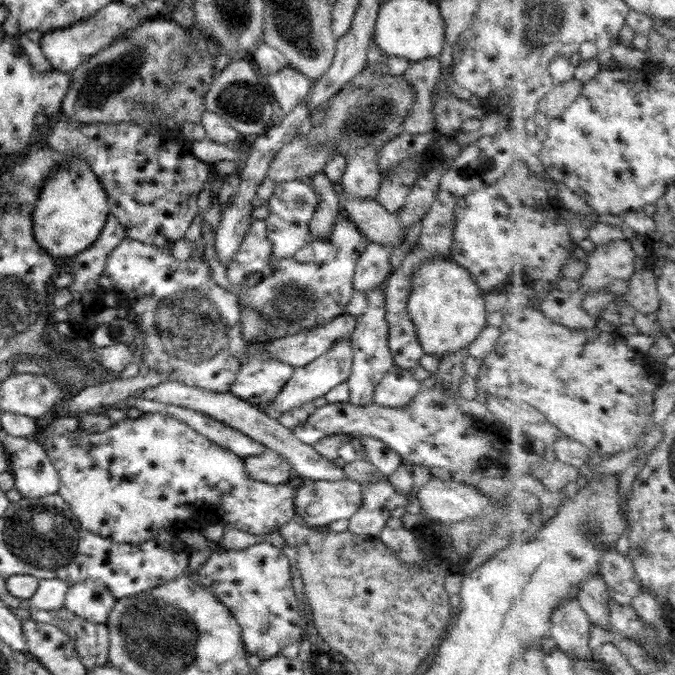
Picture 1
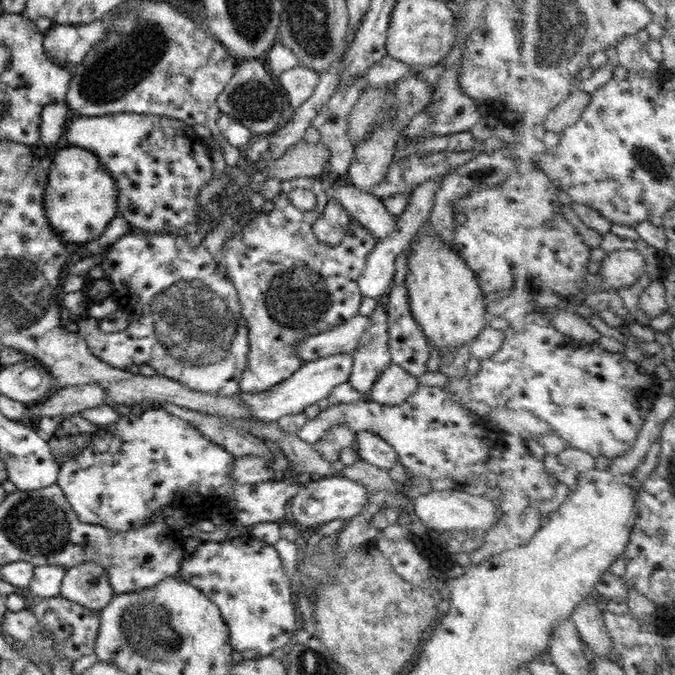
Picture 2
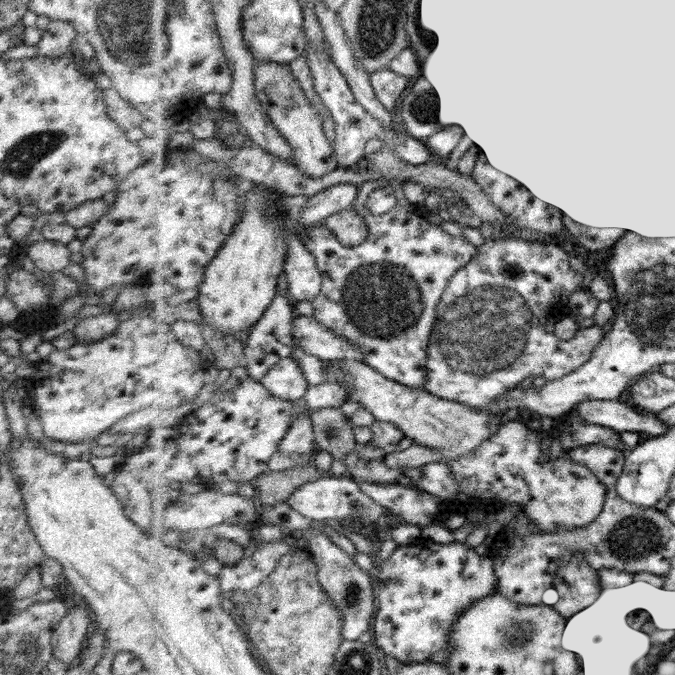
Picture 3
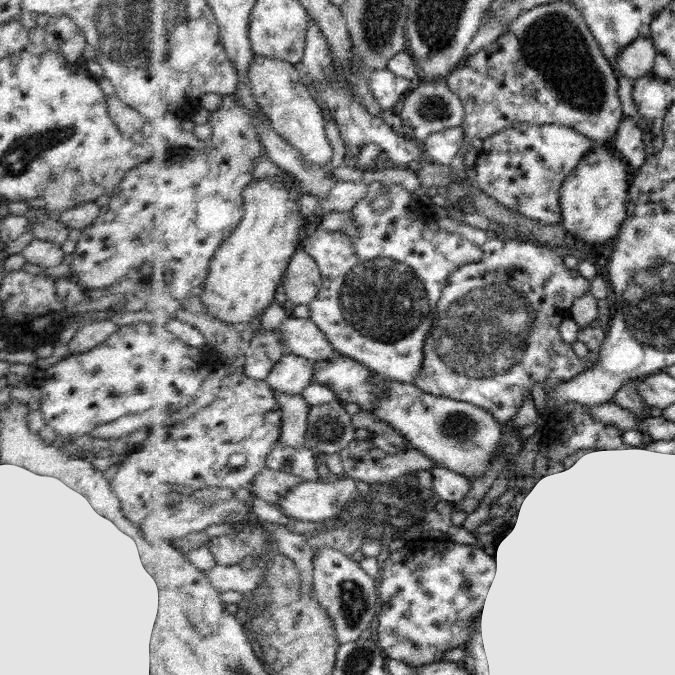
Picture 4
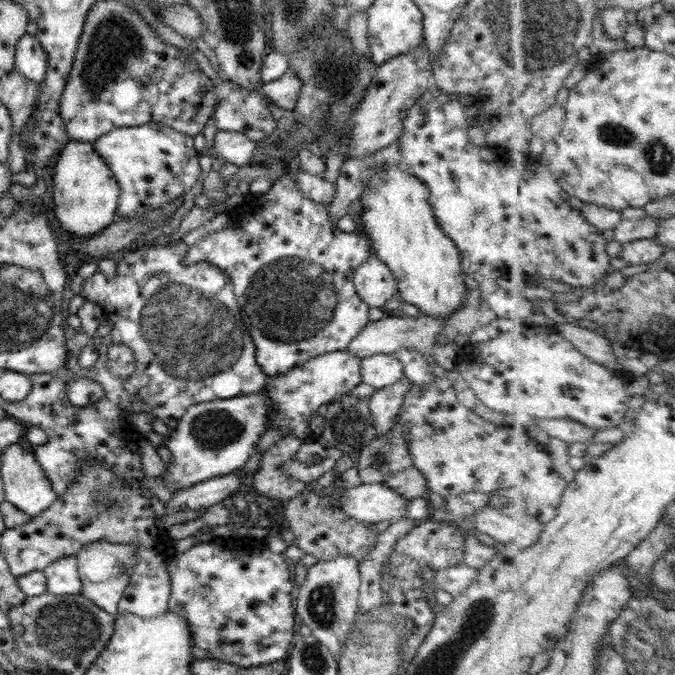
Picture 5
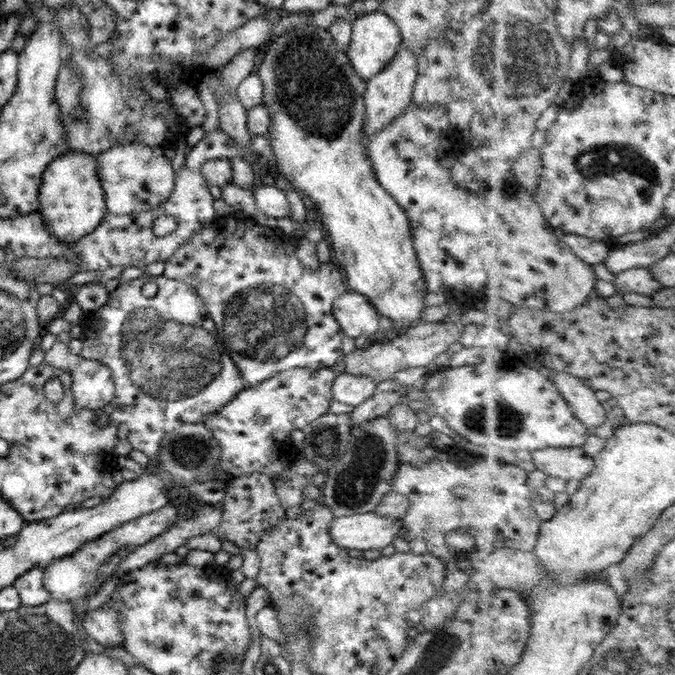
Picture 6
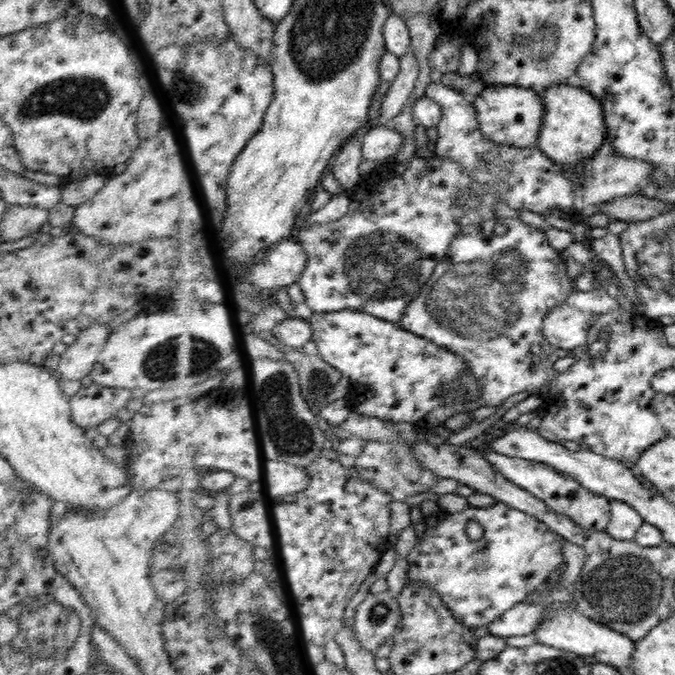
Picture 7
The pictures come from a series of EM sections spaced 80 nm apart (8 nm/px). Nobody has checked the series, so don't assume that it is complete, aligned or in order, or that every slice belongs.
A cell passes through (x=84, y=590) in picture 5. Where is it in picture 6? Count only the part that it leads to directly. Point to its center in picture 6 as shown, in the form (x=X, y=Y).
(x=68, y=580)

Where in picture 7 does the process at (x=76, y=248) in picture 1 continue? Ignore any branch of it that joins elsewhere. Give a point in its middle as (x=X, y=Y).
(x=574, y=129)

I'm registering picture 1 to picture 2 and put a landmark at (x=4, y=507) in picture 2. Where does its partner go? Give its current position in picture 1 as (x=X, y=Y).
(x=8, y=519)

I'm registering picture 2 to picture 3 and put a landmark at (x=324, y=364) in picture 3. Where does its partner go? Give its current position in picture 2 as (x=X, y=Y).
(x=351, y=364)

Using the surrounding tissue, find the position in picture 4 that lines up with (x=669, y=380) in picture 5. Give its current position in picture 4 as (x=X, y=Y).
(x=5, y=380)

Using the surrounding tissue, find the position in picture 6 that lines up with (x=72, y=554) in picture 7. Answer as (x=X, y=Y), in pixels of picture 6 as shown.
(x=598, y=613)

